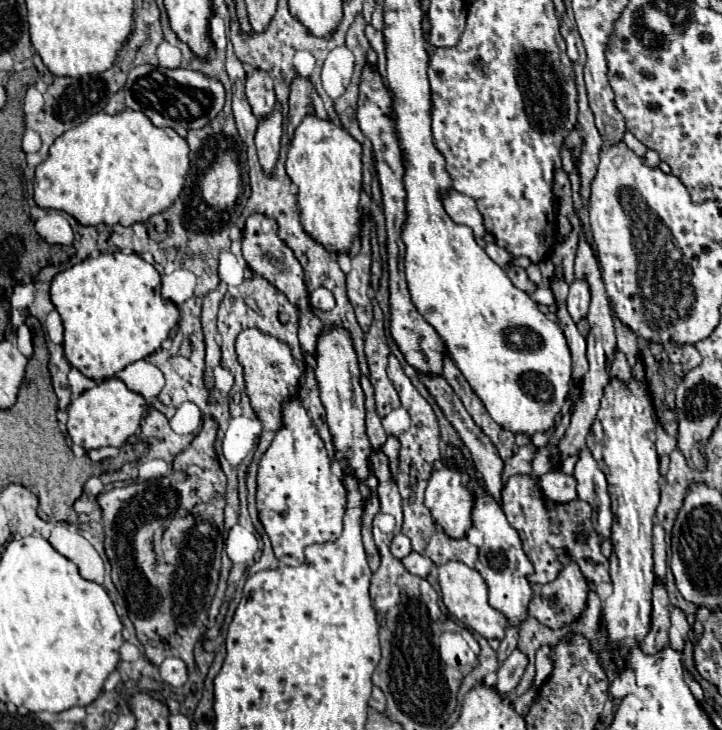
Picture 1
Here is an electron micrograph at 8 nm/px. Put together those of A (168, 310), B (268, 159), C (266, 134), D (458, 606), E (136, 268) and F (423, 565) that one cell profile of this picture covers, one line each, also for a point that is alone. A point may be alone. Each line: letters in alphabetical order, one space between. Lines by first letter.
A E
B C
D
F

